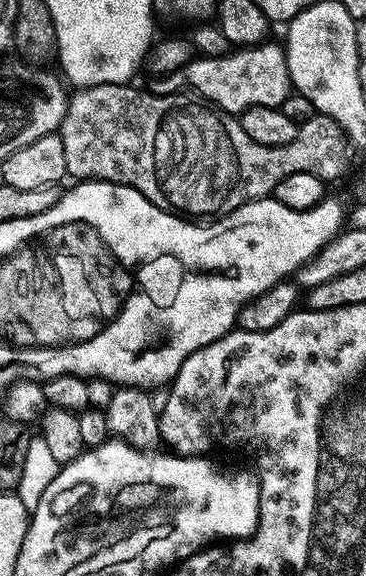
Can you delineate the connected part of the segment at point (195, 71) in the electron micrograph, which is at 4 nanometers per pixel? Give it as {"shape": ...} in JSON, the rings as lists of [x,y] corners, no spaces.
{"shape":[[[270,44],[238,47],[217,55],[195,56],[185,65],[186,81],[199,93],[195,94],[203,102],[217,107],[226,115],[240,115],[252,107],[280,107],[292,92],[288,59],[281,44]]]}

